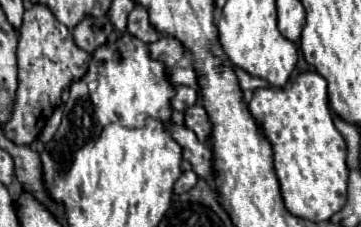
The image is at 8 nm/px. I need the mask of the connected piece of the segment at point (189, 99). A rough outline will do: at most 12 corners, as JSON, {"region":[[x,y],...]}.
{"region":[[176,85],[171,106],[183,112],[197,103],[198,92]]}

